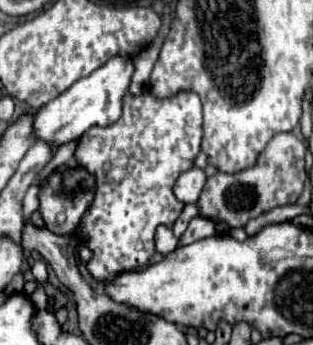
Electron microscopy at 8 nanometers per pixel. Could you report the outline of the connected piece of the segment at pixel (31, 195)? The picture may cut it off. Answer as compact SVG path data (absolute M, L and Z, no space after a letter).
M31 187L29 191L27 191L27 195L25 195L25 201L23 201L23 221L27 223L29 221L29 217L37 211L37 207L39 207L39 199L37 199L37 191L39 191L39 187Z

